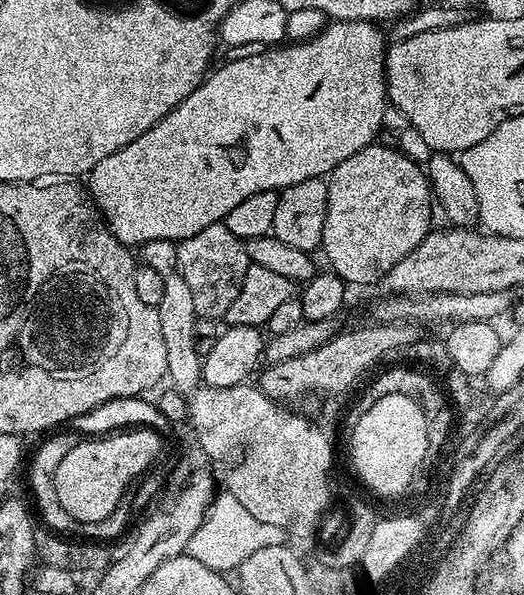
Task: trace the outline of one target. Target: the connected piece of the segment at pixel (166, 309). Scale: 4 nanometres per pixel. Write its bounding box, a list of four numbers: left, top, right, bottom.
[141,240,203,392]

